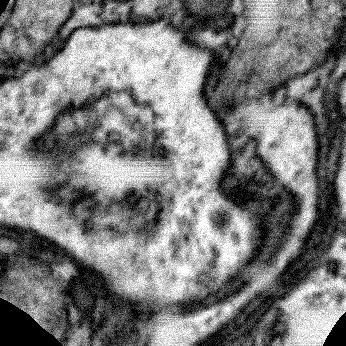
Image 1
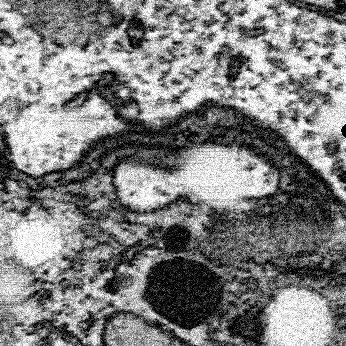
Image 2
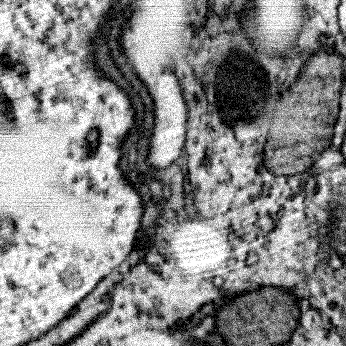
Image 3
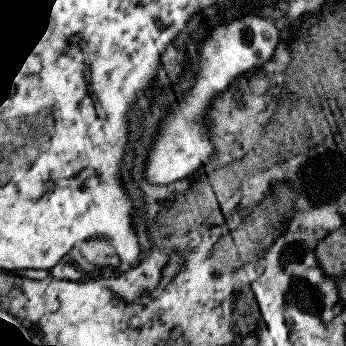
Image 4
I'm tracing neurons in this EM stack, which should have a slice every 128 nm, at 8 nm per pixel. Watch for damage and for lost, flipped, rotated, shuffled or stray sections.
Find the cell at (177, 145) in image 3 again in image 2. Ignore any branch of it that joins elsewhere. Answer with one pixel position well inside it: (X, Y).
(140, 188)

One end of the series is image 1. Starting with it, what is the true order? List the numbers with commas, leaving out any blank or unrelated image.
1, 4, 2, 3

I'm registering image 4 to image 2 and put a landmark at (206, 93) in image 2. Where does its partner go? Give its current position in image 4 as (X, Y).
(165, 59)

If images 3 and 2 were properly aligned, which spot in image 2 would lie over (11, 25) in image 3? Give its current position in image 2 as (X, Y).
(270, 68)

